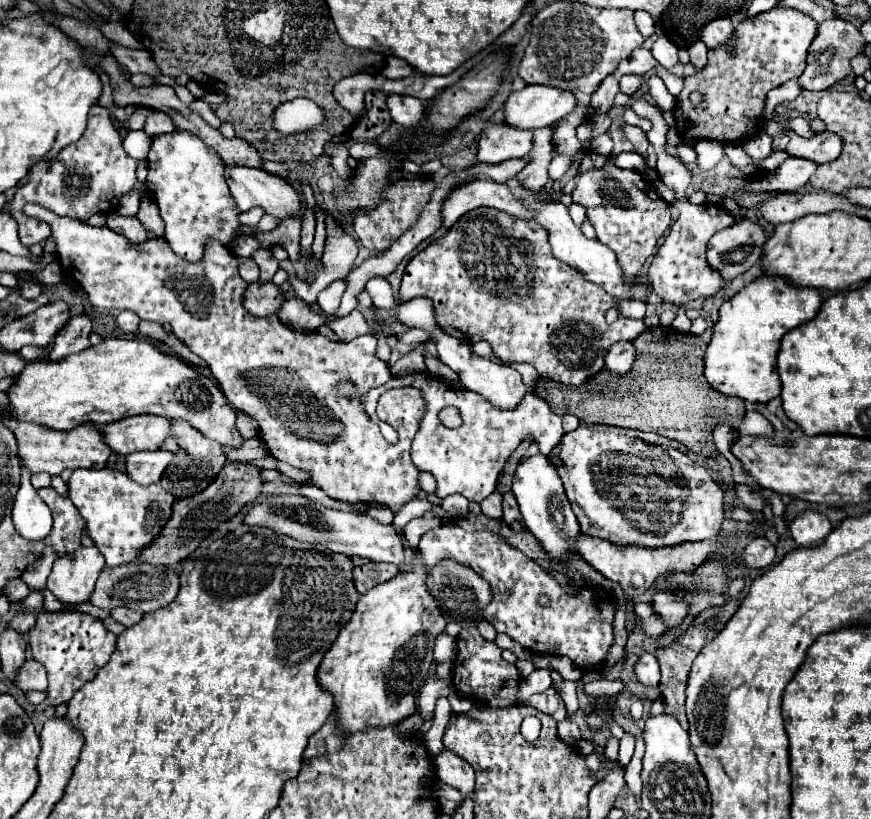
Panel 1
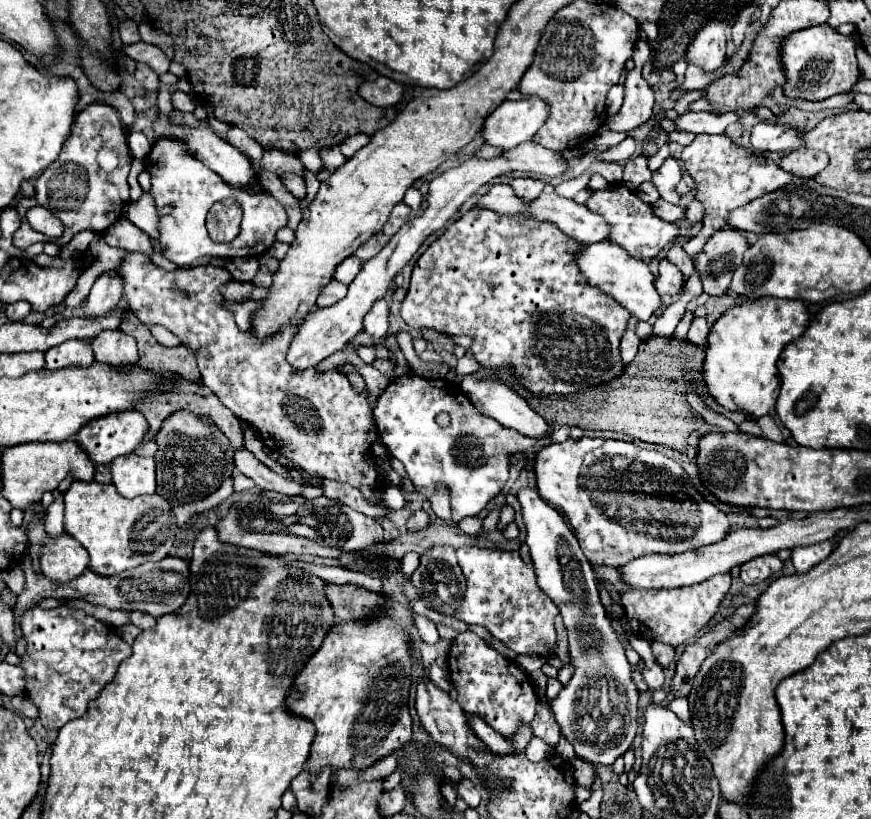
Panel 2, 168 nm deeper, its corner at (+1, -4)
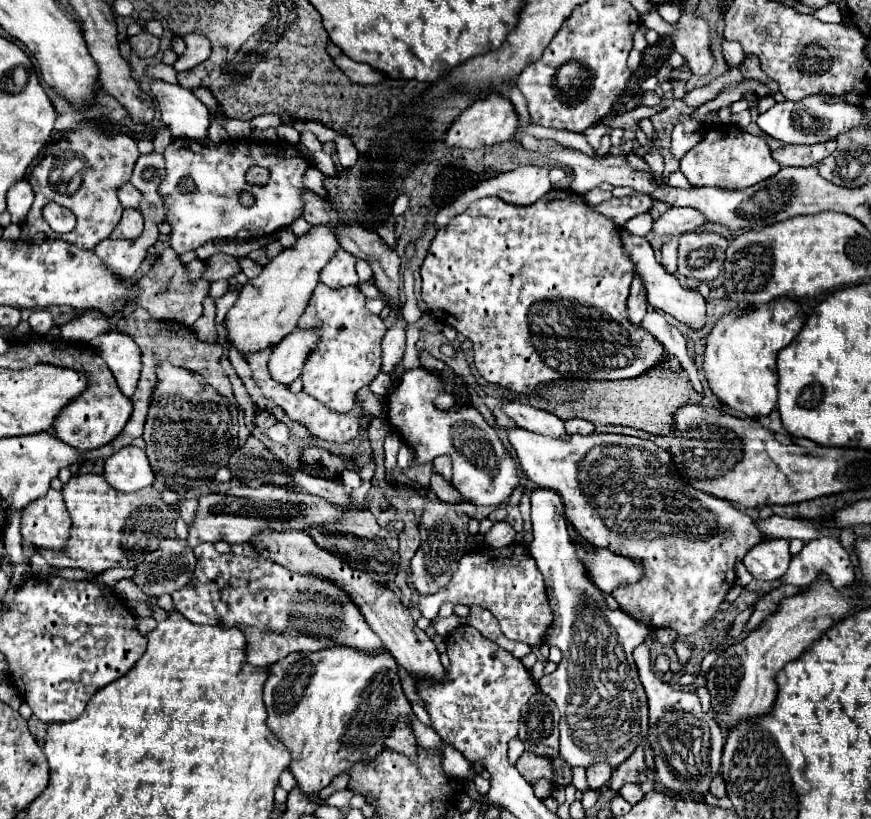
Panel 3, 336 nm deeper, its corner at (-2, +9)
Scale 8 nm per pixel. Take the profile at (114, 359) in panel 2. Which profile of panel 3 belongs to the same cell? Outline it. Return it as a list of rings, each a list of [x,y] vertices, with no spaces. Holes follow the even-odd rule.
[[[109,330],[105,334],[99,334],[89,344],[111,368],[121,392],[125,396],[133,396],[141,374],[141,356],[135,340],[131,340],[131,336],[125,332]]]

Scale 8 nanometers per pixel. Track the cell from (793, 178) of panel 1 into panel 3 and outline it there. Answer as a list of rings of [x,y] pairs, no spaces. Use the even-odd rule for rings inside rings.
[[[733,124],[709,126],[703,138],[681,158],[681,172],[691,186],[719,186],[719,188],[747,188],[775,176],[781,166],[773,160],[771,148],[759,136],[753,136]]]

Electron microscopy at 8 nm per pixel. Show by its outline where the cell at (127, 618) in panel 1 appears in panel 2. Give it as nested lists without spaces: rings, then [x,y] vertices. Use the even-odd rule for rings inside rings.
[[[130,613],[130,623],[140,627],[140,629],[150,629],[156,625],[156,619],[146,613]]]

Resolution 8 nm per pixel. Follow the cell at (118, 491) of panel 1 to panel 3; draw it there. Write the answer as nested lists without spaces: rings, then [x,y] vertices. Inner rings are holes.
[[[79,474],[71,476],[71,480],[63,484],[61,492],[73,526],[63,554],[43,554],[49,566],[81,568],[91,574],[107,568],[135,568],[149,552],[157,550],[161,540],[175,538],[177,512],[163,502],[161,492],[155,486],[127,494],[107,486],[107,480],[103,480],[101,474]]]

